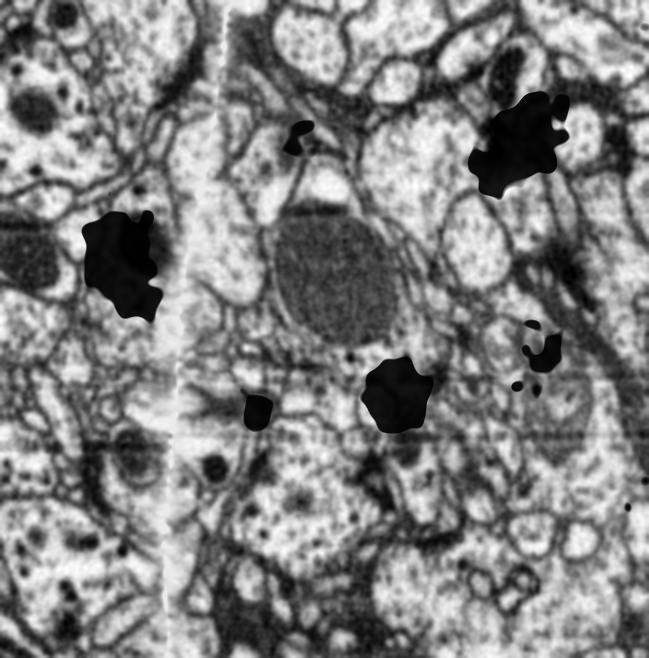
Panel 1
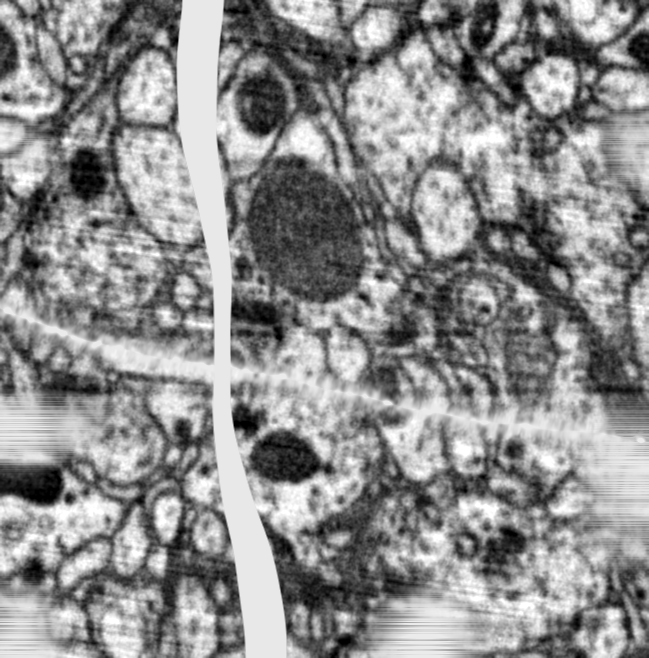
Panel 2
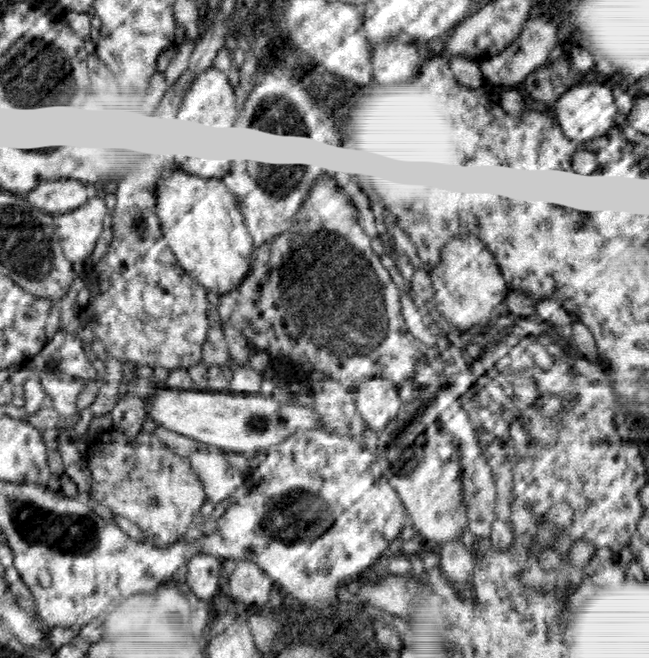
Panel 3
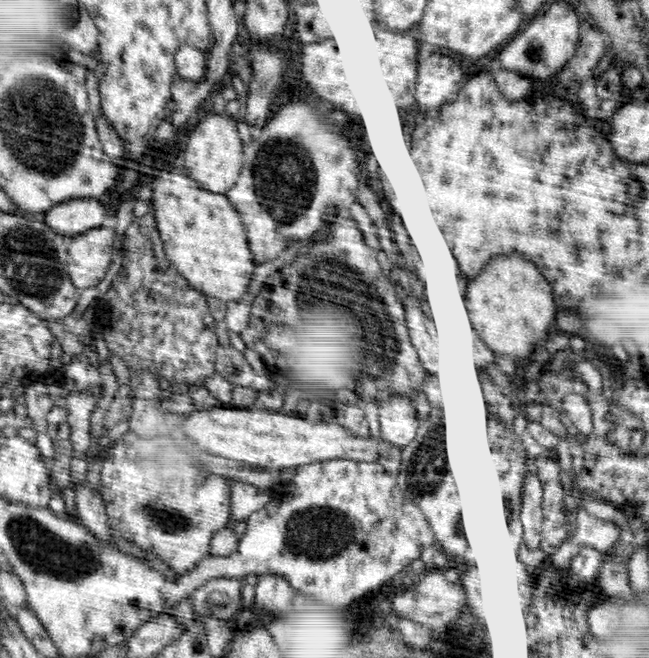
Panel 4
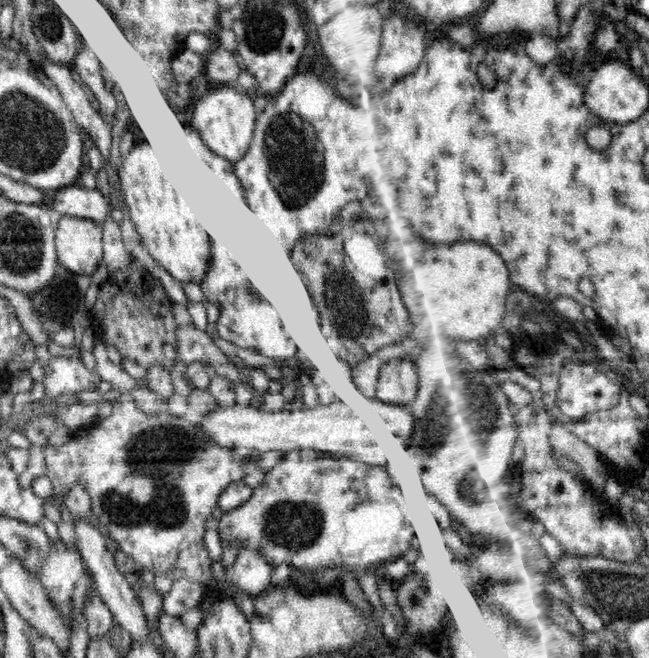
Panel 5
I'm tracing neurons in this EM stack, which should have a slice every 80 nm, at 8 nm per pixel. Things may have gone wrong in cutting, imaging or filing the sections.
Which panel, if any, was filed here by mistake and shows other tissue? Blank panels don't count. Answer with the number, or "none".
none

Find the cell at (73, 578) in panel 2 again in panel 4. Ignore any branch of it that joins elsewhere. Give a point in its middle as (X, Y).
(156, 634)

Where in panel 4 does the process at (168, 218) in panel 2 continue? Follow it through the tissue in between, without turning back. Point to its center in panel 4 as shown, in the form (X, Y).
(203, 234)

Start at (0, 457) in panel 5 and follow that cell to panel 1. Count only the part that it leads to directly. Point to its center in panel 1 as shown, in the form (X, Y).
(6, 458)

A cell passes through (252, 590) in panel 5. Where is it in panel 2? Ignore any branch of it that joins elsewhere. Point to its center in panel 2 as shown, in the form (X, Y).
(210, 532)

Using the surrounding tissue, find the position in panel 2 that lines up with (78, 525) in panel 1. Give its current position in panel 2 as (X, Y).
(38, 473)

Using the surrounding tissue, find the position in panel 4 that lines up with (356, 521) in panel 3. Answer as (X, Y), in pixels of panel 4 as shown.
(378, 542)

